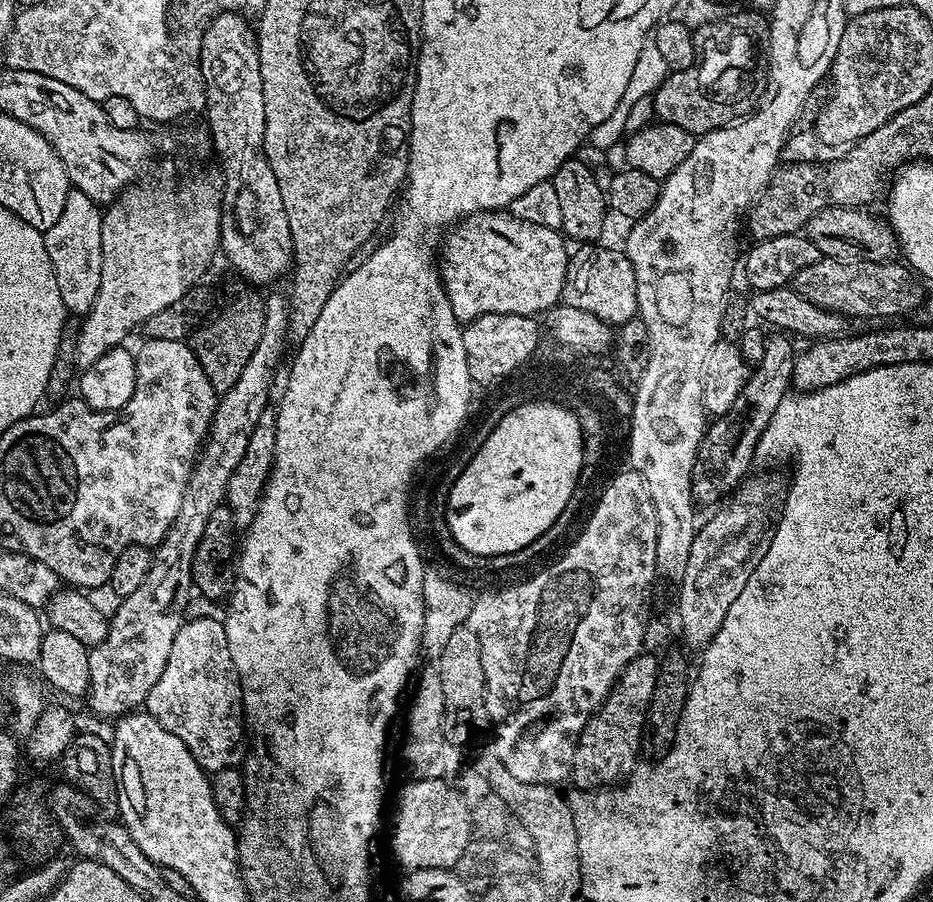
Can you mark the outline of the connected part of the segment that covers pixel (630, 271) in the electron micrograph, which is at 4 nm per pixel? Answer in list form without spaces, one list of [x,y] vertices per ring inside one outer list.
[[[580,246],[571,253],[564,283],[563,303],[589,311],[612,326],[623,326],[638,316],[640,303],[634,278],[634,266],[619,247]]]

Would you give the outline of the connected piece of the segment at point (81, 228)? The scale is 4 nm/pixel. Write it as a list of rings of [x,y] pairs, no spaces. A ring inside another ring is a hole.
[[[69,191],[66,206],[62,206],[62,214],[58,214],[58,222],[45,230],[46,254],[50,254],[50,266],[54,270],[54,278],[58,278],[58,294],[62,294],[65,313],[72,312],[77,318],[87,316],[92,308],[94,298],[98,294],[98,286],[102,282],[102,215],[101,205],[94,203],[89,196],[81,192]]]

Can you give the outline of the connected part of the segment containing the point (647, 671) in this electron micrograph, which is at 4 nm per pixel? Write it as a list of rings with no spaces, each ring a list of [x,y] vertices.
[[[641,654],[629,662],[628,668],[620,675],[612,693],[604,705],[592,715],[588,725],[576,744],[576,757],[572,763],[571,779],[576,780],[580,790],[607,790],[636,771],[642,756],[644,723],[650,710],[650,698],[654,698],[654,686],[658,682],[661,661],[649,654]]]

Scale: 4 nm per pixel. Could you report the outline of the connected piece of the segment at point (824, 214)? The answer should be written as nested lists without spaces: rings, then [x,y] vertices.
[[[827,205],[811,217],[804,230],[827,259],[848,263],[856,260],[889,261],[897,251],[898,238],[885,219],[868,212],[871,211],[851,205]]]

